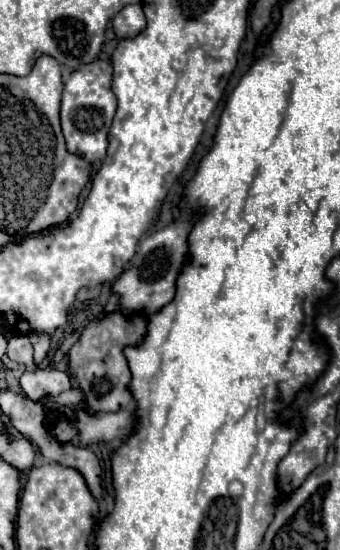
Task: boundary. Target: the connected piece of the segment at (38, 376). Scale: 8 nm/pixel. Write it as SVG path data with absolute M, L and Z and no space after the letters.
M36 365L34 371L24 373L20 377L20 385L28 399L42 403L46 397L56 397L62 391L70 389L70 375L66 371L58 371L58 369L46 371L40 365Z

